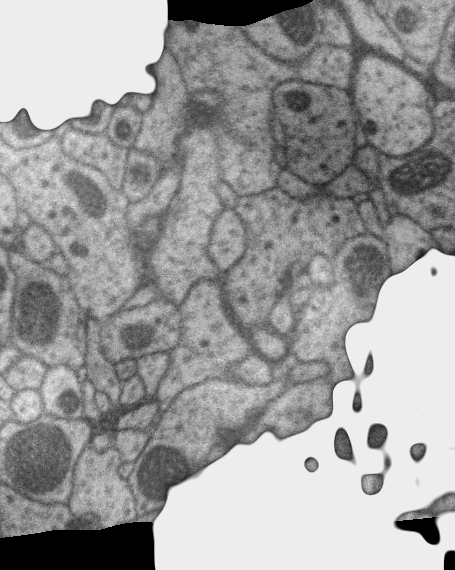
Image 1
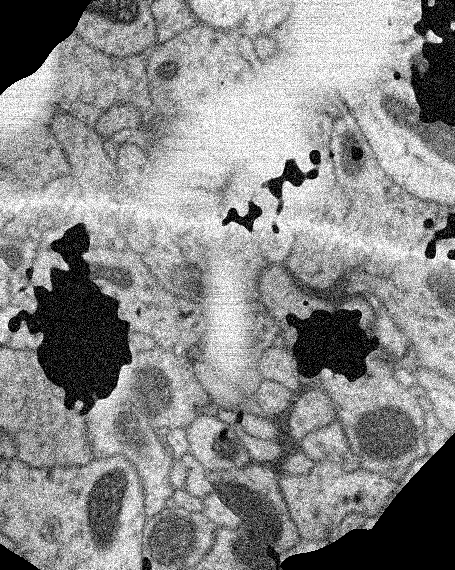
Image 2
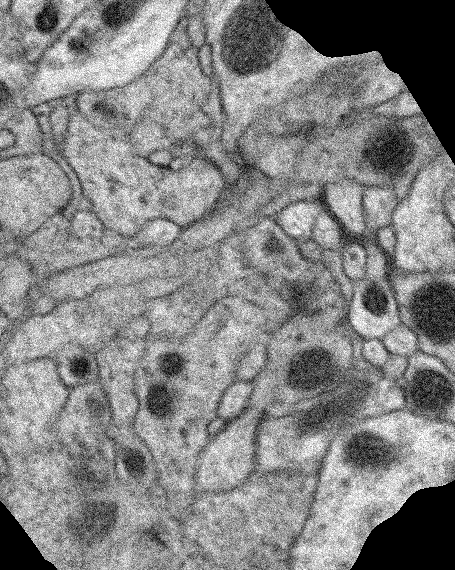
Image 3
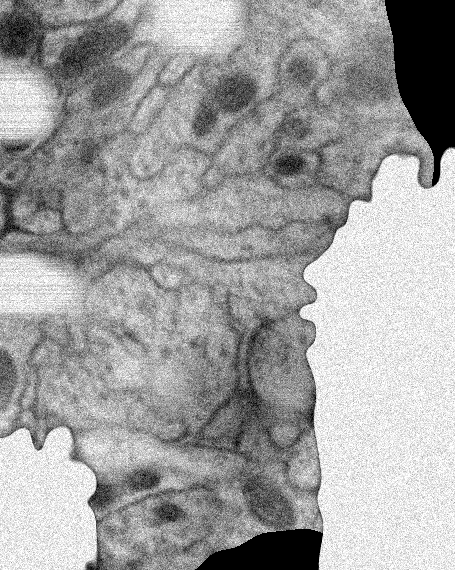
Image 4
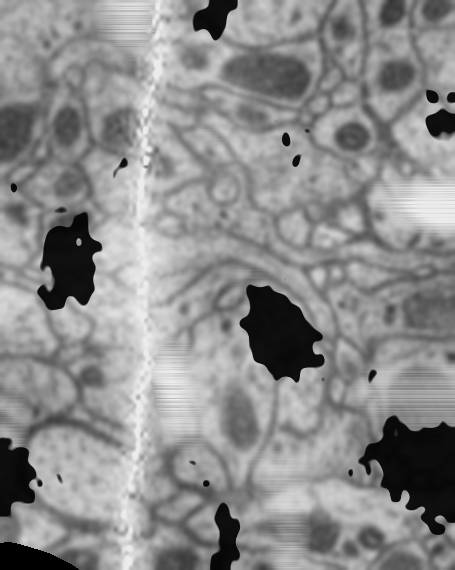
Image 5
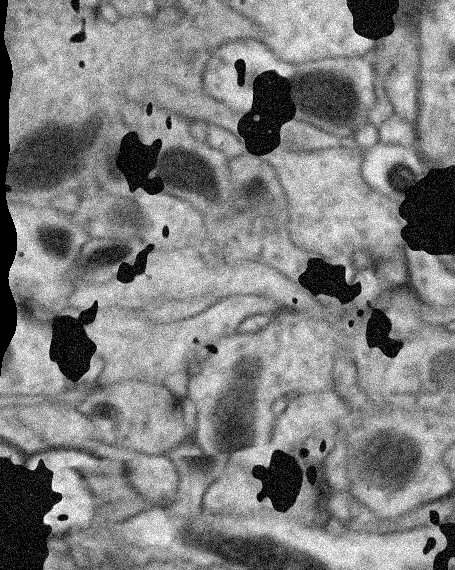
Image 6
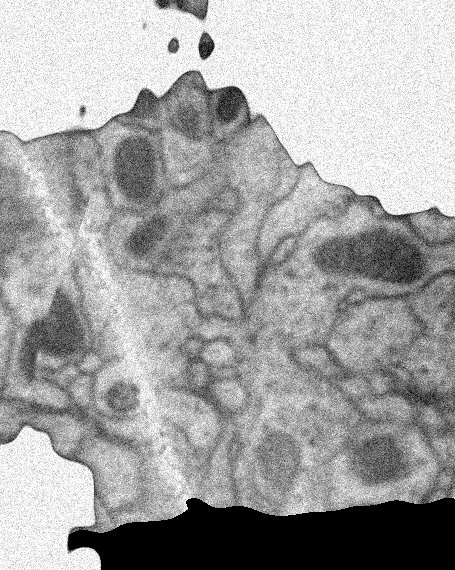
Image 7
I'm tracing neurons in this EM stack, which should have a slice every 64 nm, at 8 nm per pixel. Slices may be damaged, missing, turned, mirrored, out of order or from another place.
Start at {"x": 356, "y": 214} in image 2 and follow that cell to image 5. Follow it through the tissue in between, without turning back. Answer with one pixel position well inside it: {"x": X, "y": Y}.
{"x": 342, "y": 443}

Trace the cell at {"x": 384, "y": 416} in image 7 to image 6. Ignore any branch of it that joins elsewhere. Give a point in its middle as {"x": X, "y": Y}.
{"x": 334, "y": 468}

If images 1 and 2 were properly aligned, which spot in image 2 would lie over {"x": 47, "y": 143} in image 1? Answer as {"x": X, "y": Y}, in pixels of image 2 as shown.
{"x": 35, "y": 260}

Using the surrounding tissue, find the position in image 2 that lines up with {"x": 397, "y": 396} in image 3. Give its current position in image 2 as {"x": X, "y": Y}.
{"x": 159, "y": 506}

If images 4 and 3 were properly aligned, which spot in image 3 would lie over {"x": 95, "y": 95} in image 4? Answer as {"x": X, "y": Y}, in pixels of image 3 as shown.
{"x": 324, "y": 358}

